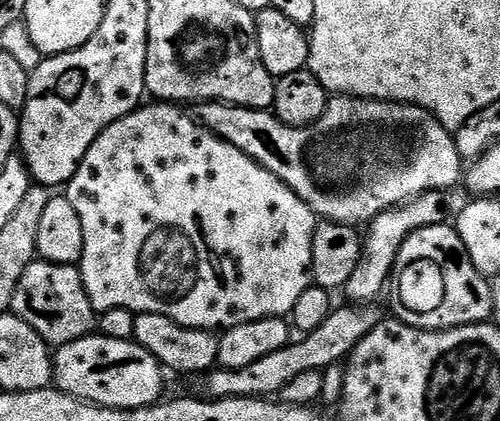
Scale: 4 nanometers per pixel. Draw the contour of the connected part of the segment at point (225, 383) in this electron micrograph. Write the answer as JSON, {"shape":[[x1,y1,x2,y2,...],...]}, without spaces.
{"shape":[[343,303,337,304,330,315,314,331,303,334,300,341,293,340,286,347,274,351,274,355,266,355,266,359,258,359,258,363,250,363,250,367,241,369,213,368,207,374,208,393,212,399,222,397,259,397,271,398,279,395,282,387,294,379,294,375,302,375,302,371,328,371,331,365,339,366,354,351,354,347,363,337,370,335,374,327,385,320,386,313,376,303]]}

